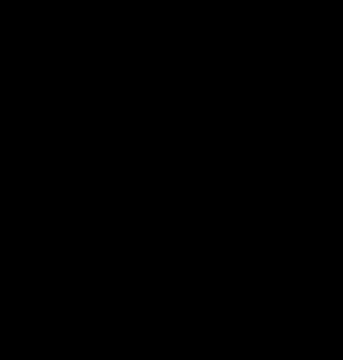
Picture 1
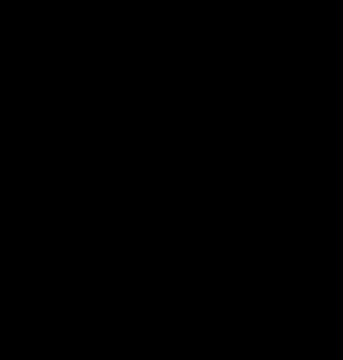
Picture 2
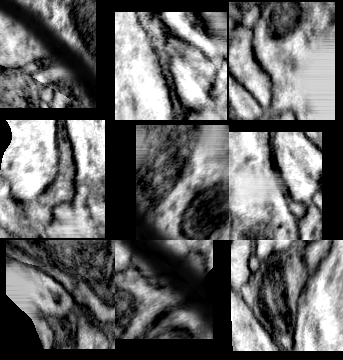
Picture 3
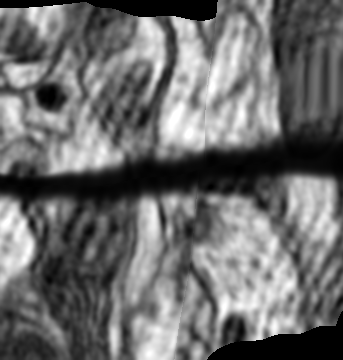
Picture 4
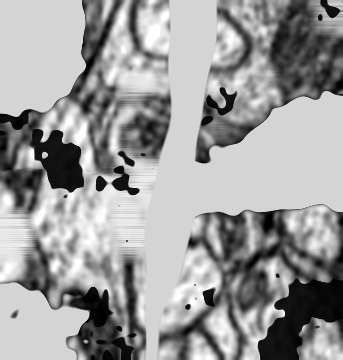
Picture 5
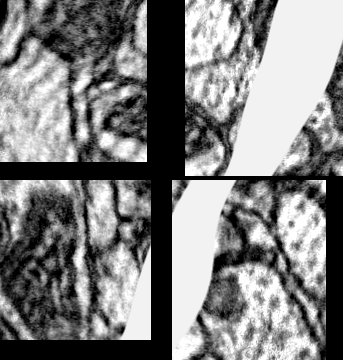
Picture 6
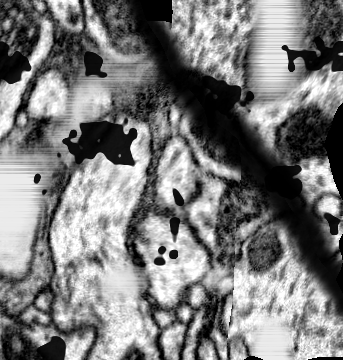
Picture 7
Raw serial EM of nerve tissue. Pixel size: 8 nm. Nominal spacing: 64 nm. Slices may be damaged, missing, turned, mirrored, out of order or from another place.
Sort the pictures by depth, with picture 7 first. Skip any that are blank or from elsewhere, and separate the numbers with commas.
7, 3, 5, 6, 4

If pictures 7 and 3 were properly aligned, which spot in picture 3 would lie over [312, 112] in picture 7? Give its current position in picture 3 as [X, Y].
[205, 188]

